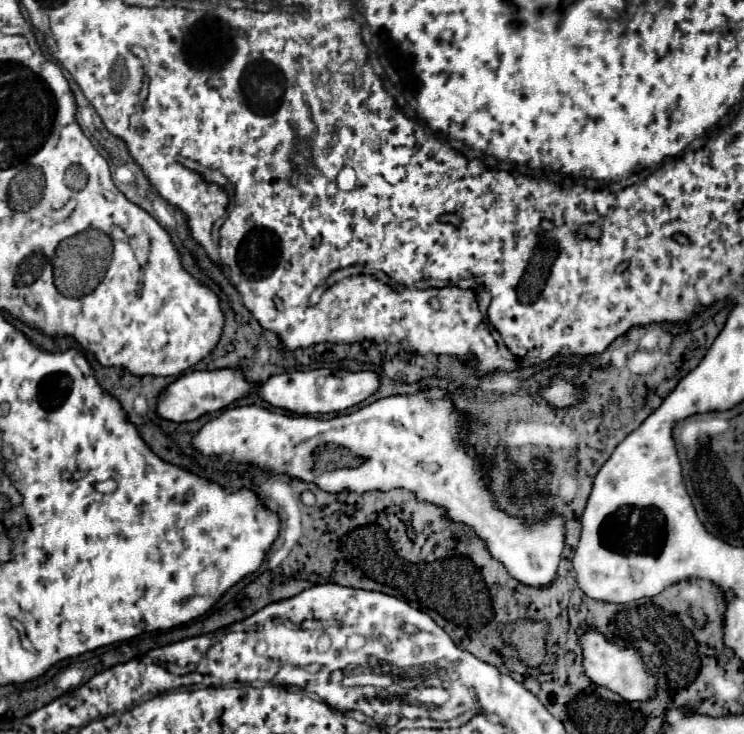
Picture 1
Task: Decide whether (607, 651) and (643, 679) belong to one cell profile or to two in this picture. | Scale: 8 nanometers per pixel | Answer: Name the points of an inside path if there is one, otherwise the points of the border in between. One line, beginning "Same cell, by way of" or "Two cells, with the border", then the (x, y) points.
Same cell, by way of (626, 661)

